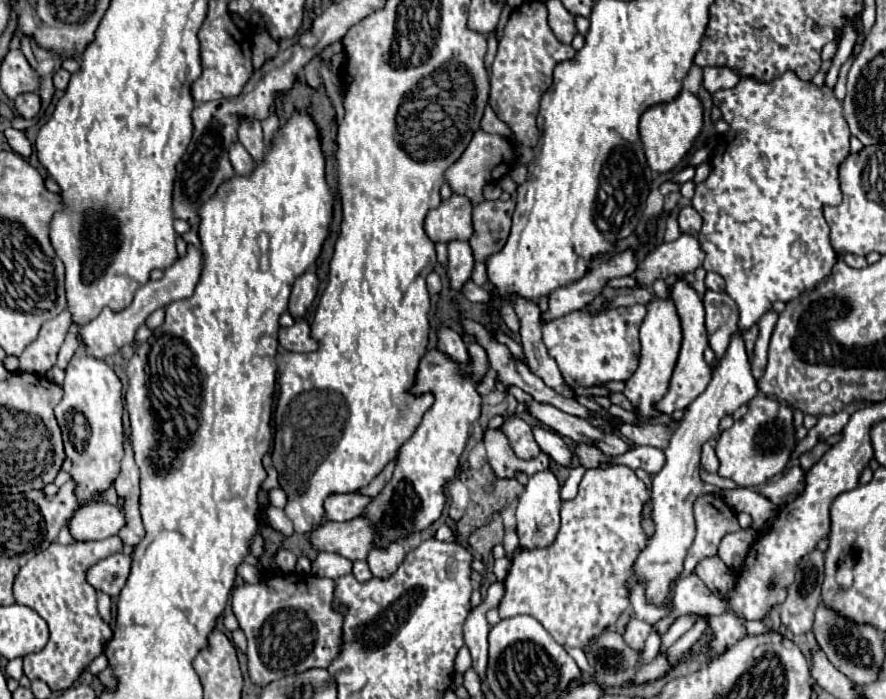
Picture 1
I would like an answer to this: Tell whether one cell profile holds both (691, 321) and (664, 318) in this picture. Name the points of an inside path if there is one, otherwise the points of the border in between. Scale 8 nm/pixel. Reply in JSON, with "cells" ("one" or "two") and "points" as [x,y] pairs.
{"cells":"two","points":[[662,398],[668,392],[669,379],[672,377],[673,367],[676,367],[683,340],[680,317],[670,294]]}

